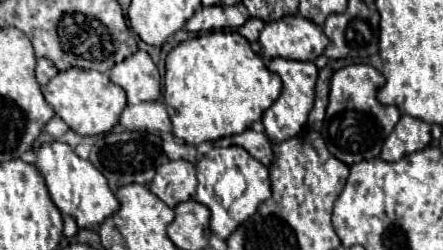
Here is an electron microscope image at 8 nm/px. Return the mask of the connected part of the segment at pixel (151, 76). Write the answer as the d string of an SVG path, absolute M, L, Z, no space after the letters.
M137 51L133 57L117 63L109 71L109 79L123 87L129 105L141 101L157 101L161 95L159 69L145 51Z

